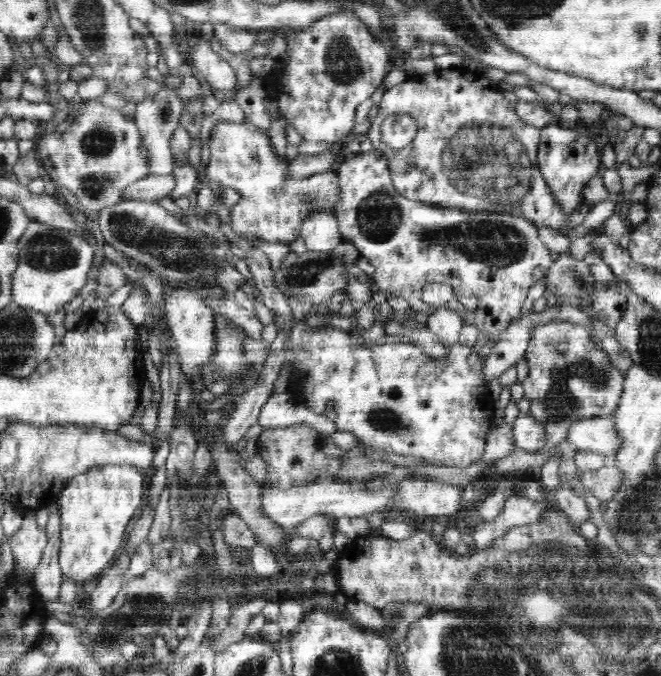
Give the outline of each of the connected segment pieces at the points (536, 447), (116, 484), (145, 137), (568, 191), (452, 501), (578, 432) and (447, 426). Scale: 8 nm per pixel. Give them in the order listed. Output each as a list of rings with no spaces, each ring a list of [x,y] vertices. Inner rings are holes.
[[[520,413],[512,423],[512,436],[518,448],[527,452],[539,451],[544,447],[545,428],[530,413]]]
[[[129,464],[92,466],[68,480],[57,500],[61,514],[58,564],[62,574],[81,585],[117,558],[126,528],[142,506],[146,483],[138,469]]]
[[[175,89],[158,90],[154,96],[144,98],[136,107],[137,126],[142,134],[142,145],[148,147],[148,161],[152,165],[150,171],[154,176],[173,174],[173,156],[169,144],[183,110],[182,101]]]
[[[555,121],[541,129],[539,138],[538,170],[554,196],[555,204],[565,216],[578,210],[582,204],[582,190],[600,170],[600,141],[590,138],[578,140],[578,133],[573,126],[564,128],[564,123]]]
[[[406,477],[397,483],[395,508],[411,511],[416,516],[435,517],[453,515],[464,509],[461,501],[464,486],[421,477]]]
[[[594,417],[573,422],[566,441],[578,451],[594,451],[608,456],[621,445],[621,438],[615,430],[613,417]]]
[[[298,321],[292,328],[290,335],[290,353],[291,366],[291,379],[294,379],[294,400],[298,404],[303,404],[316,414],[321,414],[329,418],[337,428],[338,432],[351,432],[356,436],[358,442],[362,442],[364,446],[369,446],[378,452],[390,452],[390,454],[397,454],[398,456],[413,456],[414,458],[421,458],[429,464],[436,466],[446,466],[446,468],[468,468],[474,462],[478,462],[478,458],[482,458],[486,448],[486,440],[489,435],[490,429],[494,426],[492,423],[493,401],[489,396],[487,384],[484,376],[484,366],[486,362],[480,360],[479,354],[474,352],[468,346],[460,346],[460,344],[452,343],[450,348],[450,356],[448,360],[430,360],[426,354],[420,352],[420,348],[412,344],[390,344],[384,342],[383,344],[374,345],[372,348],[358,345],[355,340],[352,340],[350,346],[346,344],[346,336],[340,338],[338,330],[333,328],[319,329],[318,331],[311,330],[306,322]],[[334,402],[333,409],[327,409],[326,403]]]

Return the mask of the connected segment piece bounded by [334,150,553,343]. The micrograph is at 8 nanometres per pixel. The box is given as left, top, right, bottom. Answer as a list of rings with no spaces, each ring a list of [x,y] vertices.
[[[374,150],[366,154],[345,154],[335,170],[340,175],[340,200],[334,210],[340,234],[348,243],[358,247],[362,257],[374,266],[374,283],[386,293],[388,299],[404,298],[410,309],[430,316],[437,309],[422,300],[424,286],[446,284],[452,288],[456,299],[444,306],[460,313],[464,325],[474,325],[479,334],[485,334],[496,343],[500,342],[503,331],[528,306],[528,292],[539,283],[547,286],[547,275],[553,259],[547,246],[538,237],[537,226],[528,218],[510,214],[510,210],[460,212],[454,208],[412,204],[394,188],[388,159]]]

